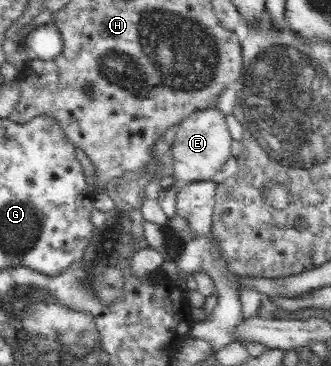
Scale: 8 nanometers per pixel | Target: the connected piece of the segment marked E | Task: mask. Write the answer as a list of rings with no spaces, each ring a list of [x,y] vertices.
[[[217,108],[196,111],[179,122],[176,134],[170,144],[172,152],[172,176],[175,186],[181,187],[198,181],[208,181],[230,158],[231,137],[225,122],[225,115]]]

